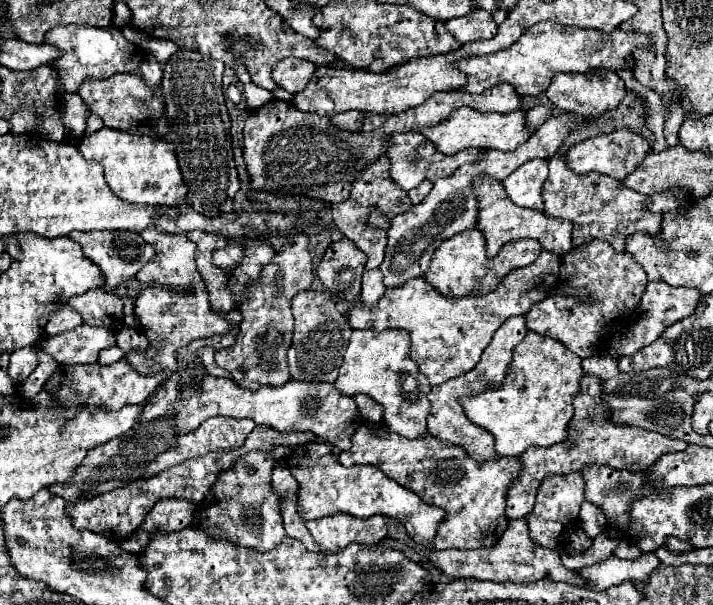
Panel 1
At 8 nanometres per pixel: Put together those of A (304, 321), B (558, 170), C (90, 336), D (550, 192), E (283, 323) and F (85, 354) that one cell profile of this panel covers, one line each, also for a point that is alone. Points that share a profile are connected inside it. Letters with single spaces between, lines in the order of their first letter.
A
B D
C F
E

